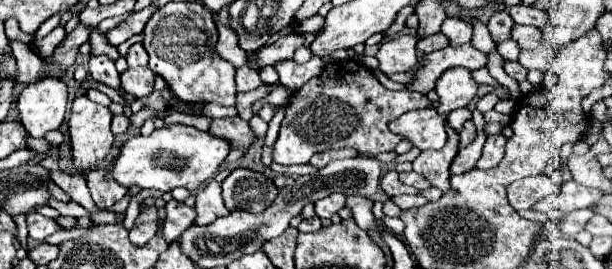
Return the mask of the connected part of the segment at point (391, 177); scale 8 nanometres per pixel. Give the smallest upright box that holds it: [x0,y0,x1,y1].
[380,171,418,197]

